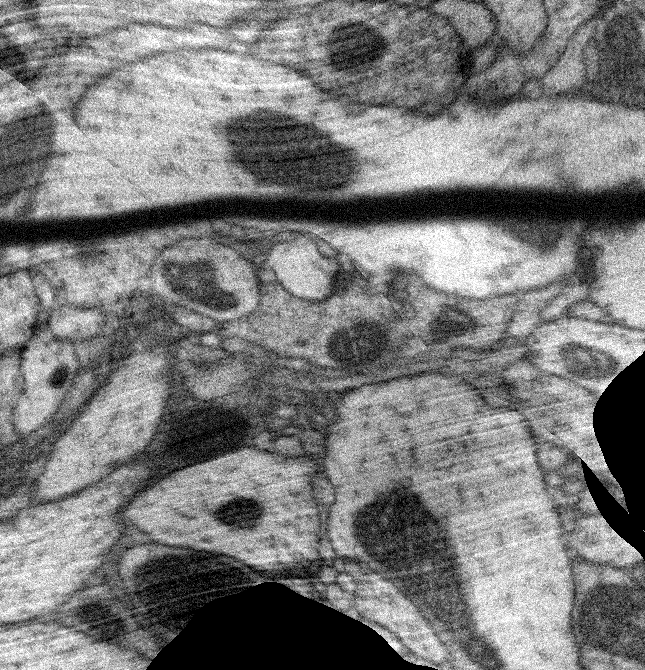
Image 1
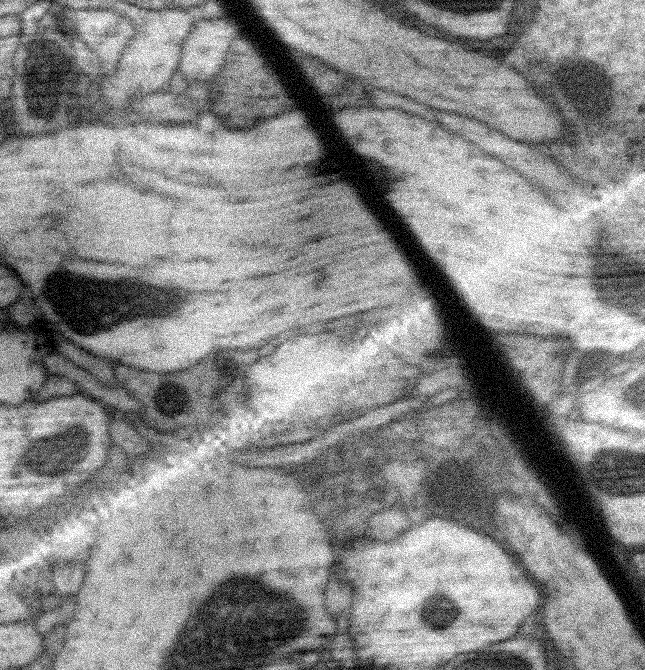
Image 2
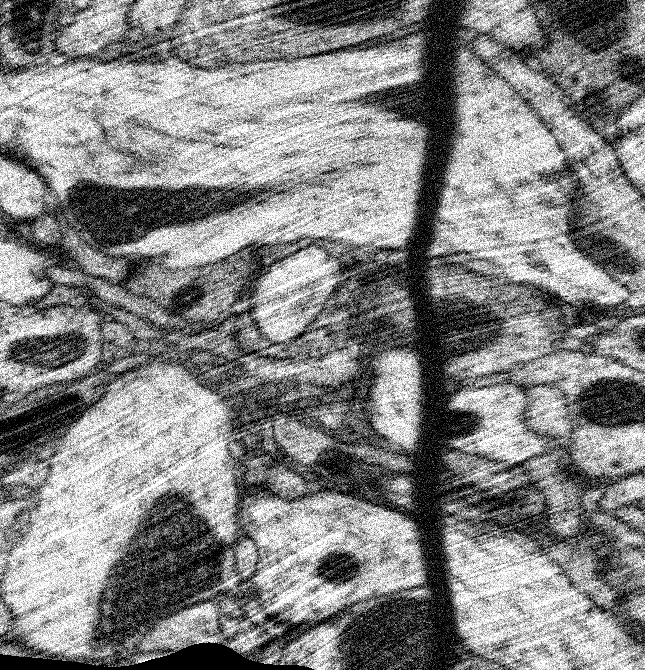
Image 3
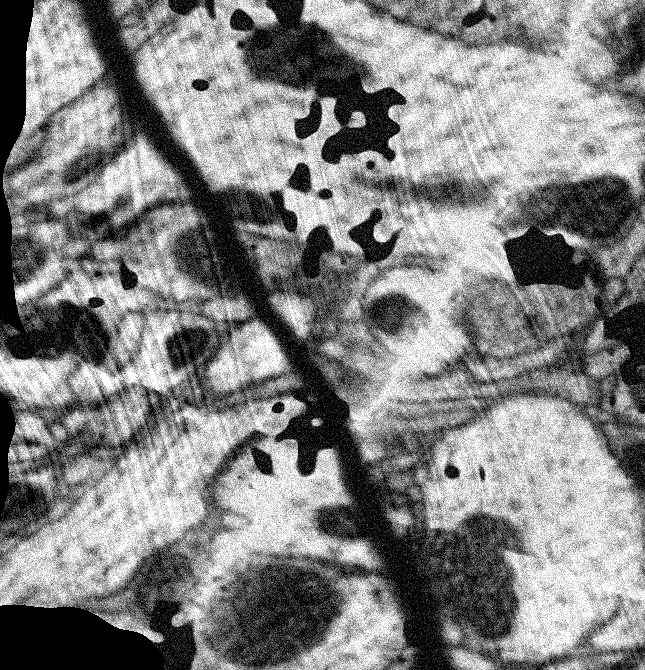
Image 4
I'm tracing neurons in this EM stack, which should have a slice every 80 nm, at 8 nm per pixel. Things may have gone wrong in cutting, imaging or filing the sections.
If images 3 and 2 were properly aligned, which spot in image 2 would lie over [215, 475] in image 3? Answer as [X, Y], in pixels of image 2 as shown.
[296, 543]

